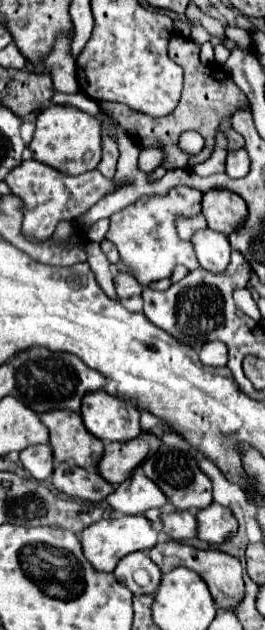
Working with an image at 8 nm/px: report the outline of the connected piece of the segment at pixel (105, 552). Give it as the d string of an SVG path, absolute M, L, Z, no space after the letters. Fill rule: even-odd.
M122 516L122 518L110 518L92 524L80 534L80 542L86 558L94 564L96 570L112 572L118 560L124 558L126 554L154 548L154 544L158 542L158 532L152 528L152 522L146 516Z

